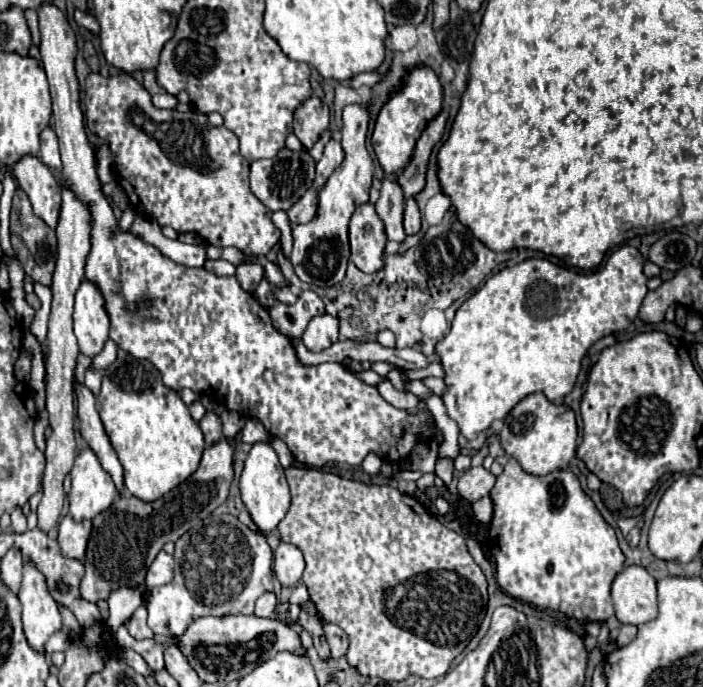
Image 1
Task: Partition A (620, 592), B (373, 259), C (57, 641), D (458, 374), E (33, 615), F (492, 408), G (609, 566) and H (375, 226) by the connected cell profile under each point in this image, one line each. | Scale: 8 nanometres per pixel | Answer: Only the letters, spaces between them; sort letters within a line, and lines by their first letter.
A
B H
C
D F
E
G

